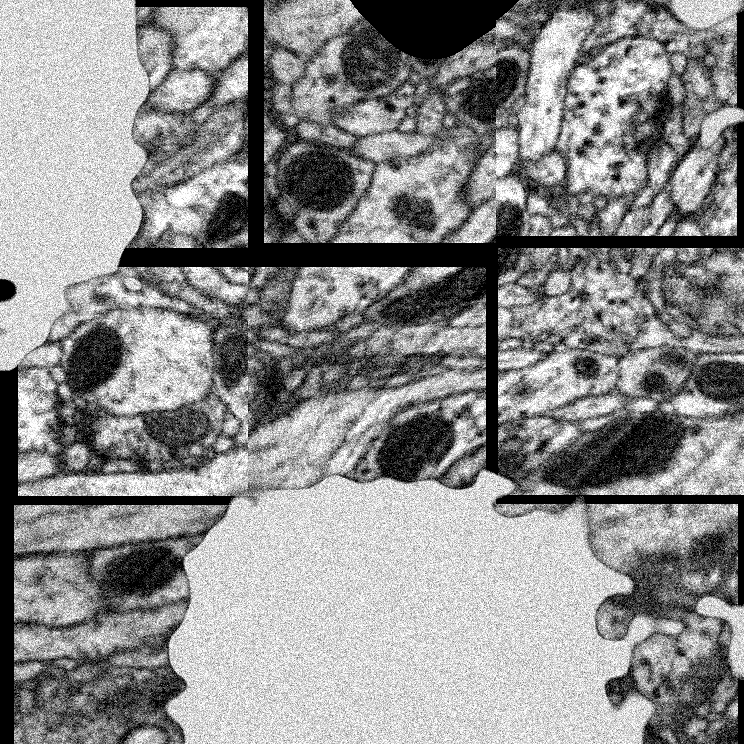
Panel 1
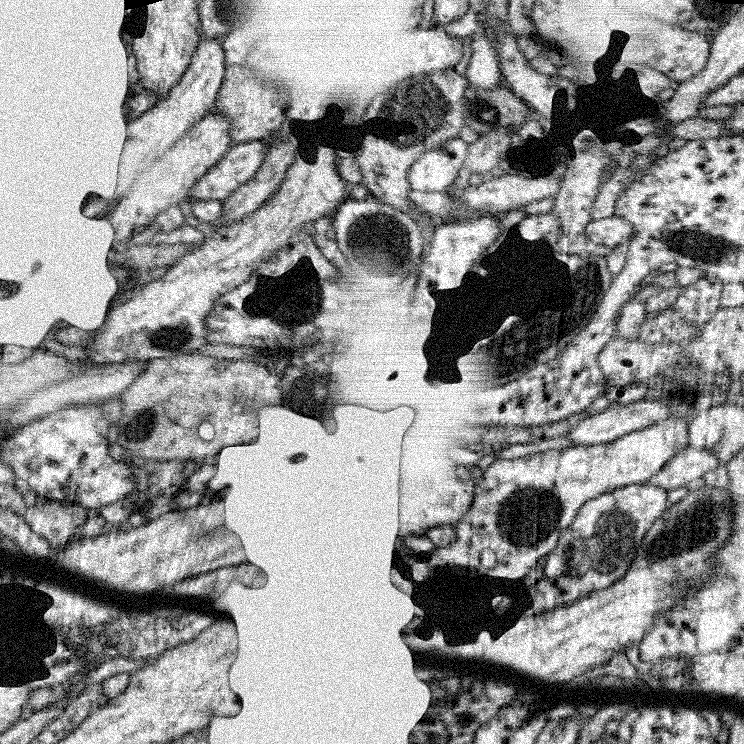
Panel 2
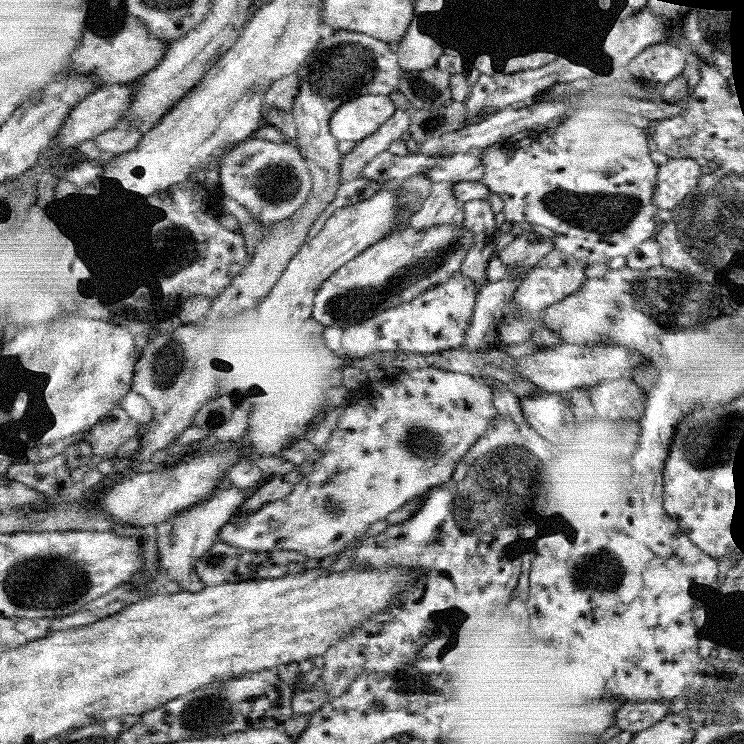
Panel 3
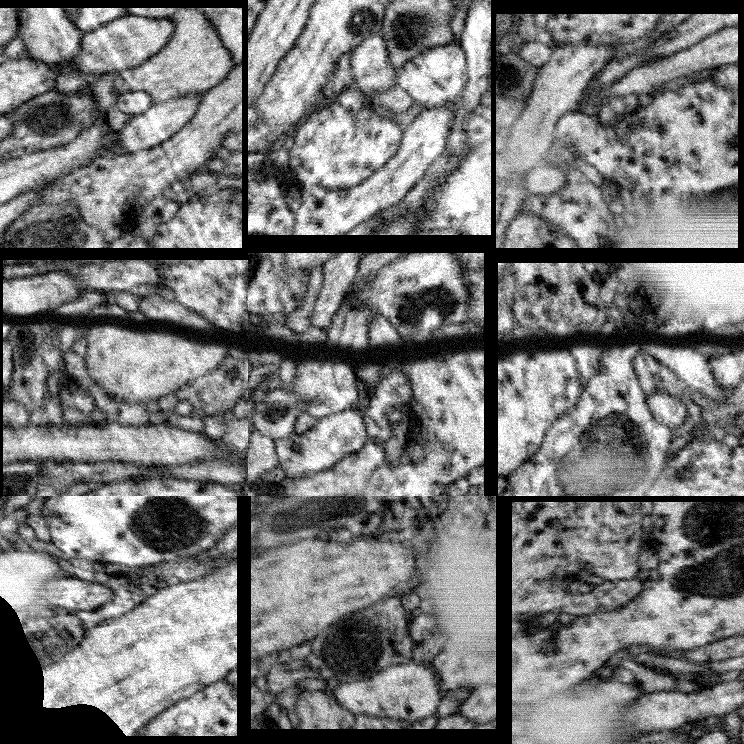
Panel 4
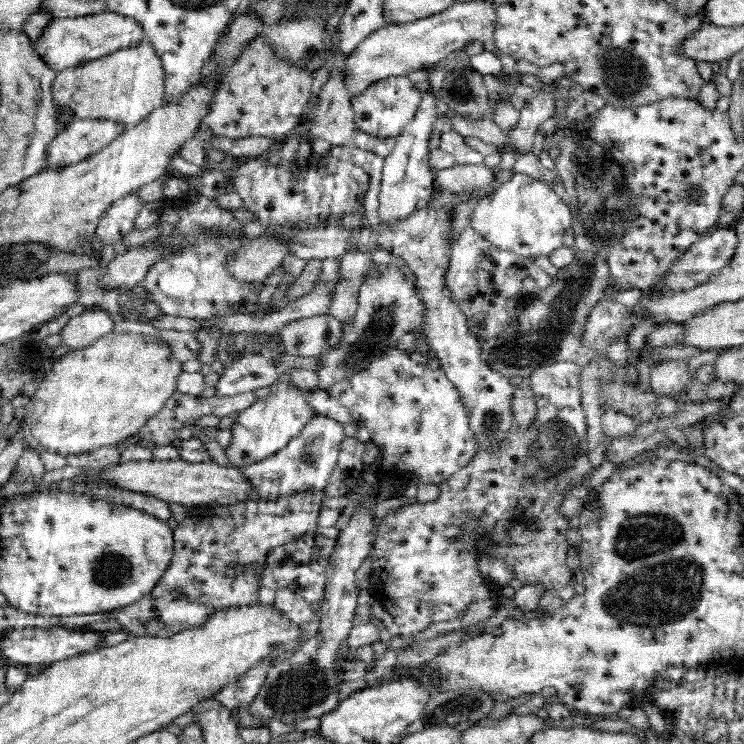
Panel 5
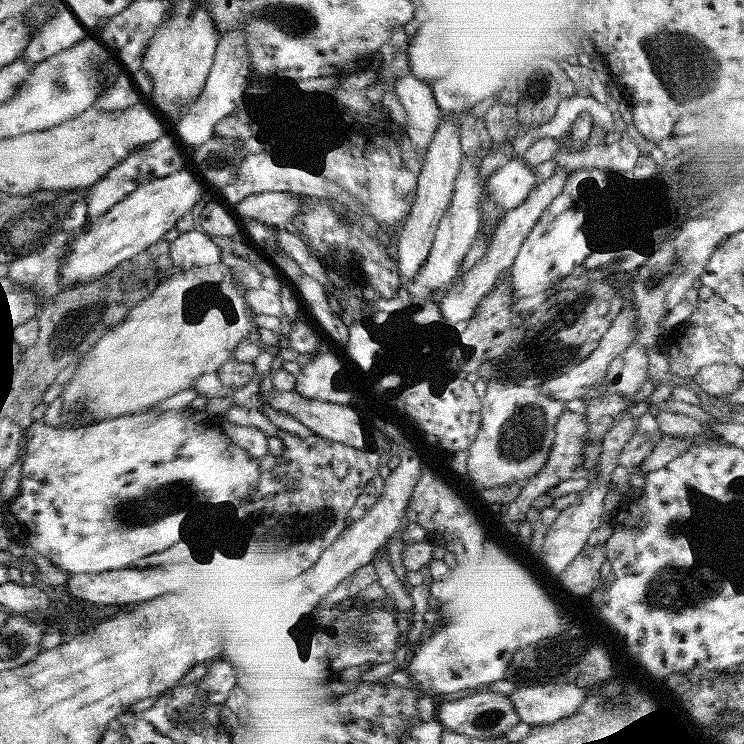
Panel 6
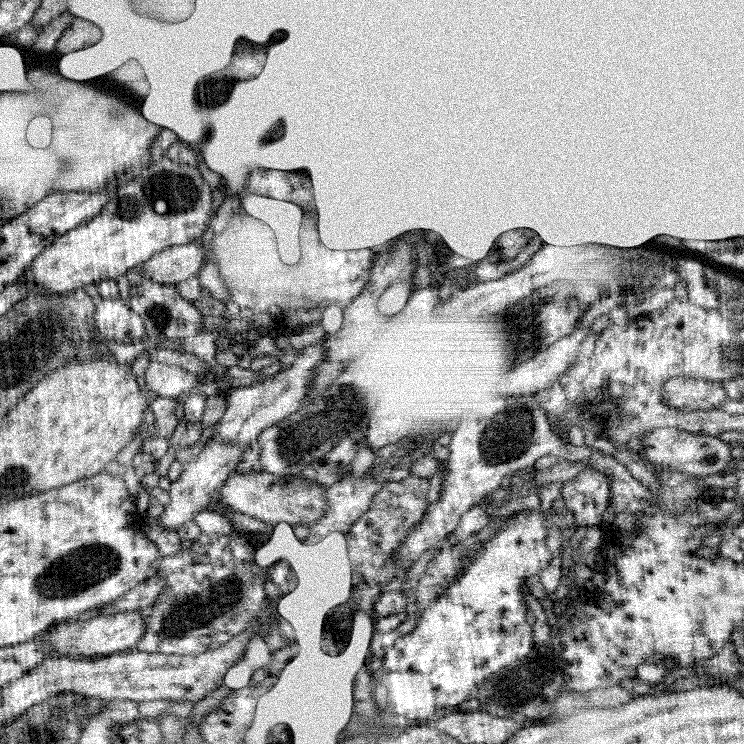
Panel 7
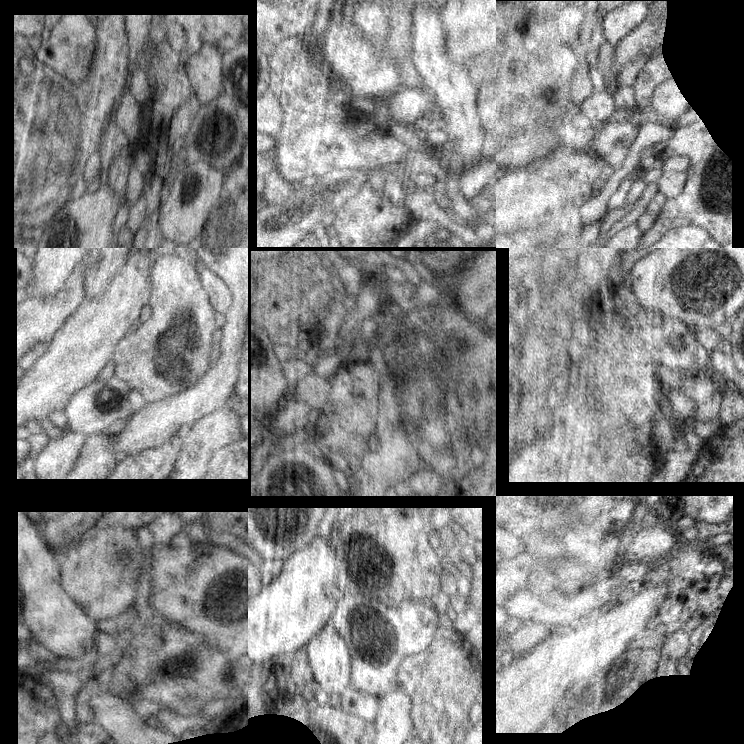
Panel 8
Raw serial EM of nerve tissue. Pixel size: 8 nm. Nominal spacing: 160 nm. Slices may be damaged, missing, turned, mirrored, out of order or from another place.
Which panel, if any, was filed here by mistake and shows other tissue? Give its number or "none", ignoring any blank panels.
8

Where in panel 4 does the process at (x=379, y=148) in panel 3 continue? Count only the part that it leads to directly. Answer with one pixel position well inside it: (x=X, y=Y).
(x=321, y=219)

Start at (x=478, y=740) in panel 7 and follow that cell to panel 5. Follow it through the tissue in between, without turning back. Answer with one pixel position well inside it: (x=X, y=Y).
(x=494, y=739)

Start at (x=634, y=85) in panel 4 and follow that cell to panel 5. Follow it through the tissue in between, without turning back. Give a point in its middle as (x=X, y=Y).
(x=714, y=44)

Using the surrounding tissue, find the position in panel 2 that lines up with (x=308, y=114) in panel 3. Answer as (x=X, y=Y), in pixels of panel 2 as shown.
(x=390, y=172)

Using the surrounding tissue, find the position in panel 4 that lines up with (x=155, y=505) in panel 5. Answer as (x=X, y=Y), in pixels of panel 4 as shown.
(x=211, y=479)

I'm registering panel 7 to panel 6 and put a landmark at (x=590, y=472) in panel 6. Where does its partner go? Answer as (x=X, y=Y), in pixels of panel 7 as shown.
(x=567, y=471)

